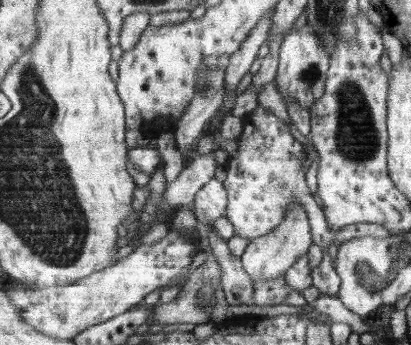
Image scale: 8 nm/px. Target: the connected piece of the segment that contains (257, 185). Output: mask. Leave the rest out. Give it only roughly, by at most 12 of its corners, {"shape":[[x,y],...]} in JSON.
{"shape":[[262,106],[230,157],[226,216],[249,242],[279,228],[292,203],[322,250],[377,224],[333,232],[305,177],[306,149]]}

